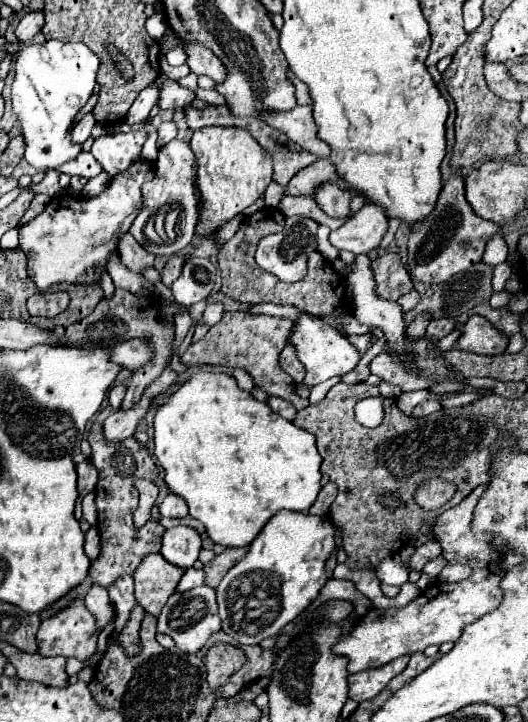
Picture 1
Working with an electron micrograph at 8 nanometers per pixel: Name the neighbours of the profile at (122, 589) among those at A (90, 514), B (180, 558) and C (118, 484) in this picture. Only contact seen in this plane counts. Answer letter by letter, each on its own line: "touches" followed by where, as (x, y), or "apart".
A: apart
B: apart
C: touches (118, 577)

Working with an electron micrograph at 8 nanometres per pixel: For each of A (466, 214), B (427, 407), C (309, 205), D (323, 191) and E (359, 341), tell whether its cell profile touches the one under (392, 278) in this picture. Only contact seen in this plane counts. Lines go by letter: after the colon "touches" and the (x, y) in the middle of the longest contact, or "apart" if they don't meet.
A: touches (409, 274)
B: apart
C: apart
D: apart
E: apart

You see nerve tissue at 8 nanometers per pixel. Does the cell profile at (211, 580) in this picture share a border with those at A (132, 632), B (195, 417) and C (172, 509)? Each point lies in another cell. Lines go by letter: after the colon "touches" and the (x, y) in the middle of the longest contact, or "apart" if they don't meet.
A: apart
B: touches (237, 547)
C: apart

